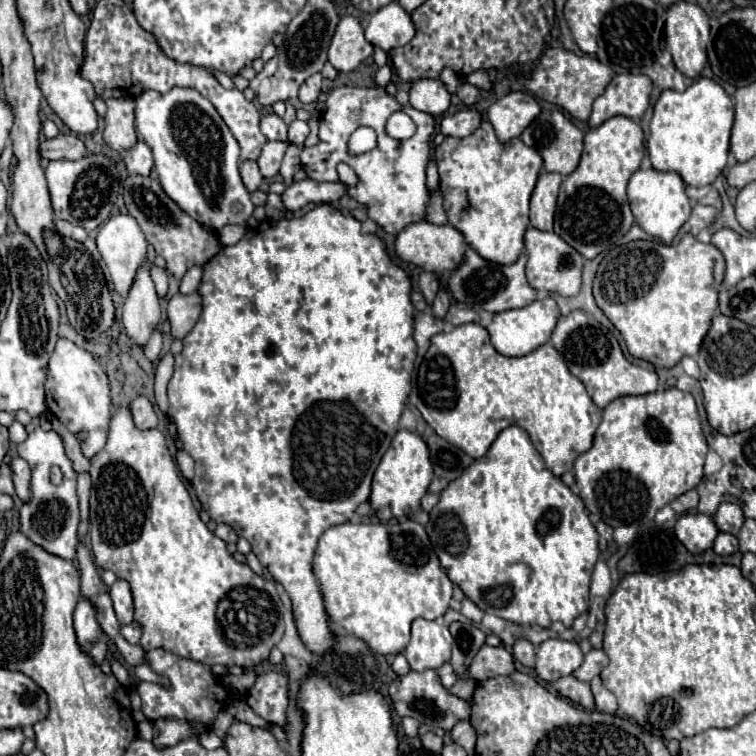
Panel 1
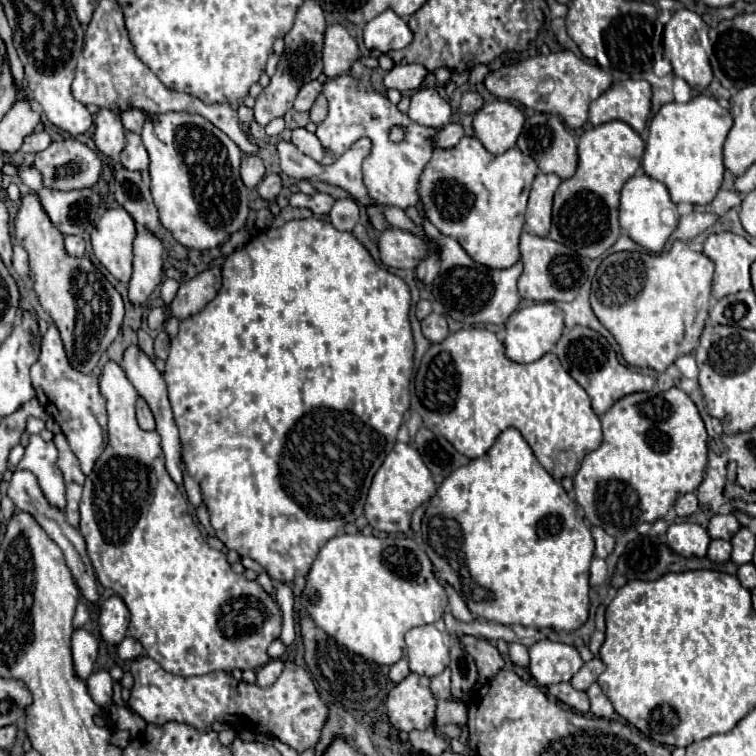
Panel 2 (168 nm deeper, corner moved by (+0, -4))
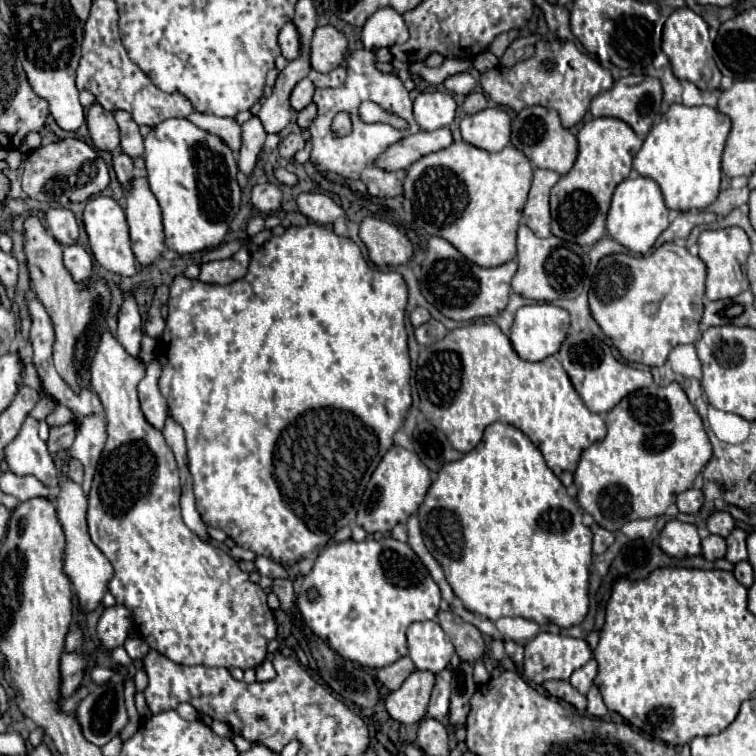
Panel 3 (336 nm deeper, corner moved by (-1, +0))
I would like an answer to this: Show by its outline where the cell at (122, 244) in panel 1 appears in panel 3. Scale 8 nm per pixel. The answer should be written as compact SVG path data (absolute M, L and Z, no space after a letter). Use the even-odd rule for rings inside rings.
M92 197L82 213L82 221L84 221L84 229L88 233L88 241L90 241L90 249L96 257L96 261L108 269L114 271L118 275L124 277L132 277L136 275L136 257L130 249L130 235L128 235L128 225L126 225L126 217L124 211L120 209L120 205L112 199L112 197Z

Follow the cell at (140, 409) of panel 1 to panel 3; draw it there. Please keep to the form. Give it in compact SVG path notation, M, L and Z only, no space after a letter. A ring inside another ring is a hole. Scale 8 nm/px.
M154 359L146 371L146 377L138 385L138 397L140 397L142 413L146 421L152 427L162 429L168 417L168 403L158 389L158 377L160 377L160 363Z

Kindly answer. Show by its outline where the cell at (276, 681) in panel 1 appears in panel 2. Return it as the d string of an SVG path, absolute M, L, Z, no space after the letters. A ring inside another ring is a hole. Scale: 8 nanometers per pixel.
M139 655L131 663L131 675L135 683L131 689L129 707L133 713L153 725L175 721L187 723L199 733L207 733L215 721L241 729L247 725L247 719L251 719L257 731L273 733L279 741L301 753L315 745L319 729L327 719L327 705L319 697L311 677L303 667L297 667L291 661L285 661L285 669L279 679L265 689L237 681L227 671L211 671L201 677L177 677L167 673L147 655Z

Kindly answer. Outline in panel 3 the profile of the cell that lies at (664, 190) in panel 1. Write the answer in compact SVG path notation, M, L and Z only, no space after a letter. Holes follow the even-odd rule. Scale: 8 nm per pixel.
M646 177L624 179L612 195L612 203L606 217L608 235L634 253L648 253L660 233L668 227L668 209L664 205L662 191L656 181Z

